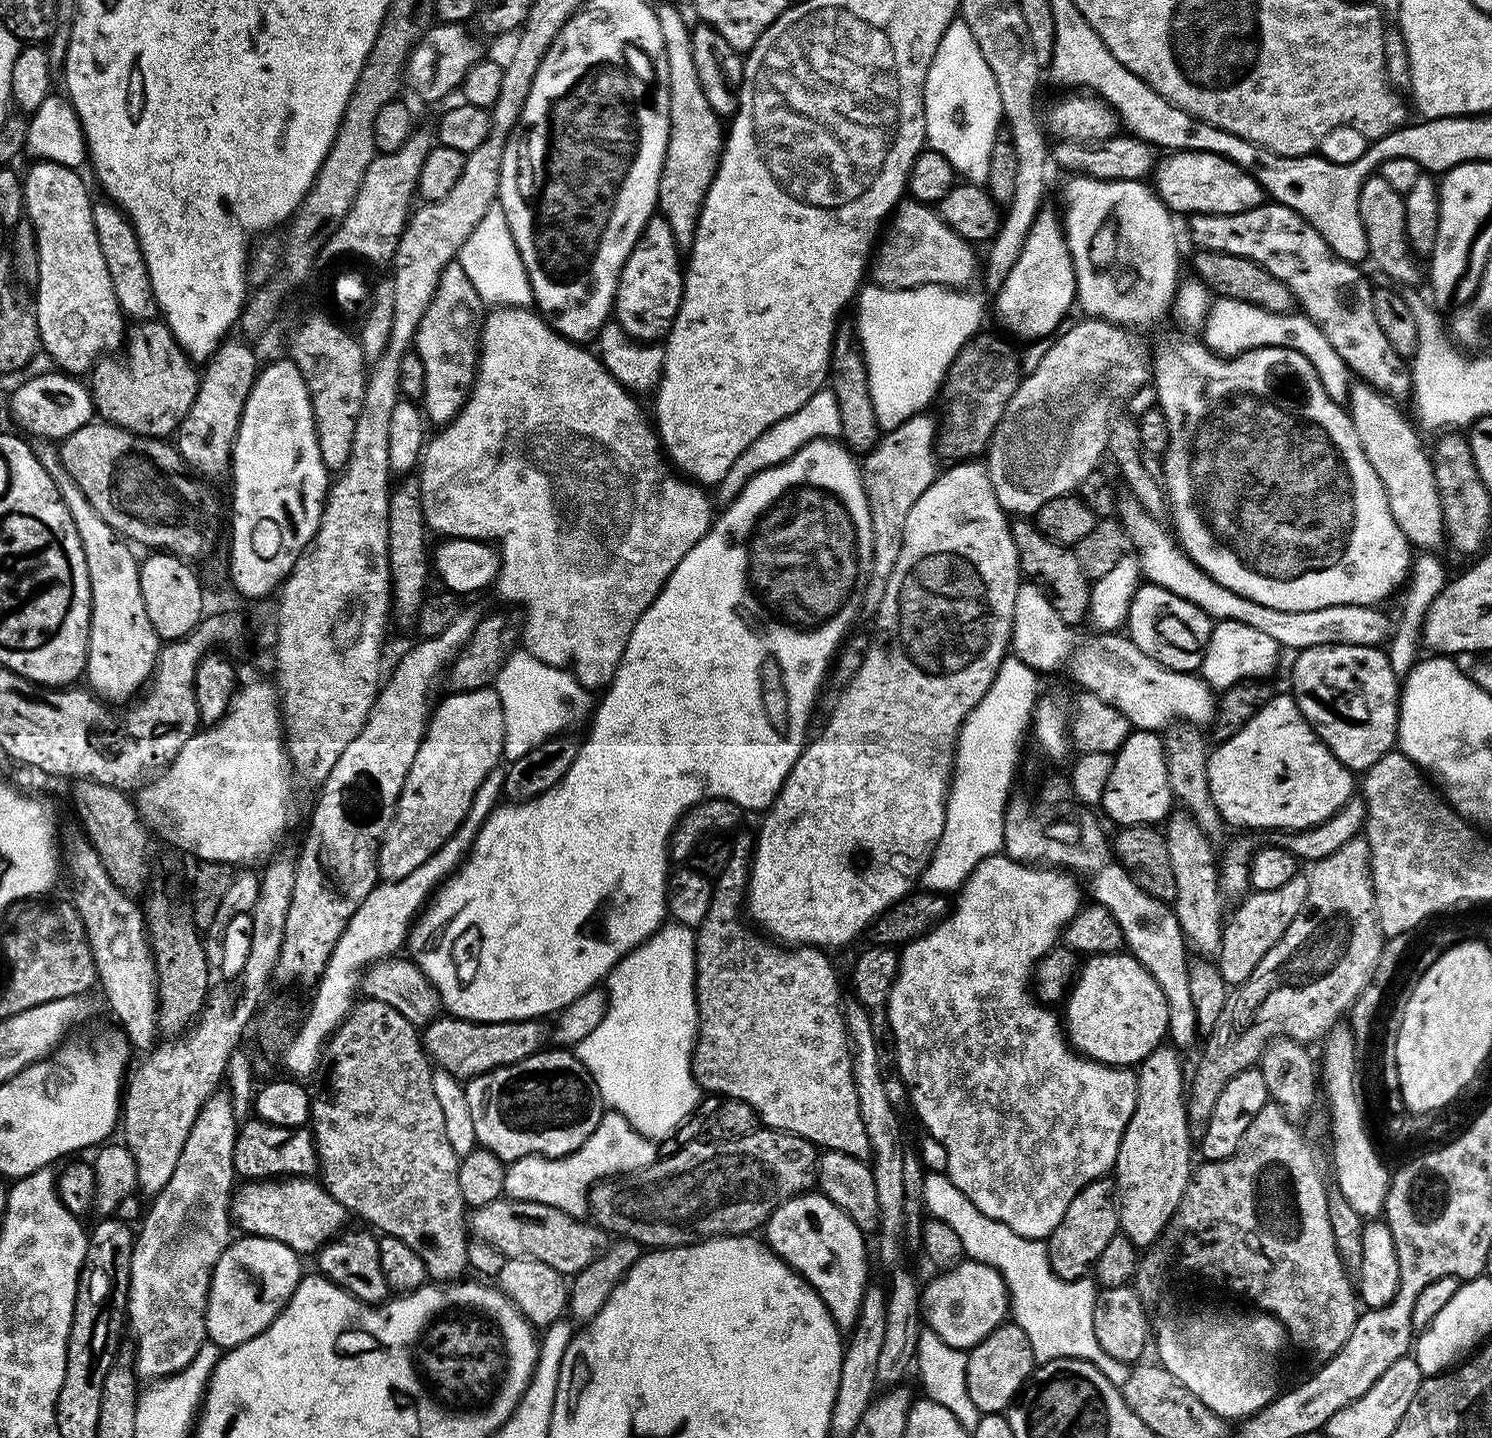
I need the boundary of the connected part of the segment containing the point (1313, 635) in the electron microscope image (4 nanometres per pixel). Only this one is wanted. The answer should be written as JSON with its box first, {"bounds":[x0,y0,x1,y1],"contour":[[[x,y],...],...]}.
{"bounds":[1118,494,1394,650],"contour":[[[1131,494],[1125,495],[1118,504],[1118,519],[1129,545],[1132,544],[1134,555],[1140,561],[1143,579],[1150,584],[1157,584],[1178,598],[1186,598],[1186,602],[1194,602],[1213,621],[1233,620],[1246,626],[1254,626],[1254,630],[1262,630],[1270,634],[1281,649],[1299,650],[1326,646],[1327,644],[1345,644],[1346,646],[1370,646],[1375,648],[1389,639],[1394,628],[1393,621],[1387,620],[1379,611],[1379,607],[1370,604],[1339,604],[1326,606],[1322,610],[1274,610],[1274,606],[1262,606],[1242,594],[1234,594],[1234,590],[1226,590],[1218,582],[1214,582],[1188,556],[1185,556],[1177,541],[1164,530],[1165,525],[1155,520],[1139,501]]]}

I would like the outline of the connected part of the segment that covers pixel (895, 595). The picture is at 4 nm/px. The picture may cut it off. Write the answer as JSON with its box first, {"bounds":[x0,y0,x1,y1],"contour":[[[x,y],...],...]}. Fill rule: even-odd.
{"bounds":[750,461,1022,950],"contour":[[[959,461],[946,468],[945,472],[943,469],[937,475],[936,481],[925,490],[922,498],[918,498],[918,502],[910,506],[910,514],[906,514],[901,553],[898,554],[893,572],[886,582],[881,606],[874,613],[876,629],[872,632],[872,641],[864,652],[860,669],[853,674],[848,689],[833,706],[824,729],[805,743],[804,753],[800,755],[798,762],[794,762],[782,790],[776,795],[776,801],[763,813],[764,825],[761,826],[760,833],[755,833],[754,855],[750,860],[750,884],[754,892],[756,888],[758,903],[772,904],[771,935],[781,945],[811,946],[821,950],[840,948],[843,944],[850,943],[859,932],[861,935],[889,906],[913,891],[938,846],[938,838],[942,838],[960,726],[970,710],[974,710],[974,706],[982,702],[986,690],[990,690],[1012,643],[1014,598],[1018,598],[1022,573],[1008,514],[998,502],[993,483],[990,482],[988,467],[983,461]]]}

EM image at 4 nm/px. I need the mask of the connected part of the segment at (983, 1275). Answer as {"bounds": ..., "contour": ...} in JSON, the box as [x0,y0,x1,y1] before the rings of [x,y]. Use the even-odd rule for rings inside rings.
{"bounds":[922,1258,1010,1350],"contour":[[[967,1258],[953,1268],[946,1268],[935,1273],[936,1277],[922,1288],[922,1315],[927,1331],[938,1334],[946,1346],[954,1346],[961,1350],[973,1348],[986,1334],[990,1334],[1010,1316],[1010,1293],[1004,1284],[1004,1273],[999,1268],[992,1268],[977,1260]]]}

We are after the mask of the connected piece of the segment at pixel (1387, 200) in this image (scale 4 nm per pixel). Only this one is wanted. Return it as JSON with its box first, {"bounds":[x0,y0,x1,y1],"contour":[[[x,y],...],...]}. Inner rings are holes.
{"bounds":[1358,174,1420,285],"contour":[[[1379,174],[1368,176],[1366,182],[1362,182],[1362,194],[1358,194],[1358,214],[1362,214],[1371,263],[1376,263],[1393,280],[1389,280],[1393,285],[1418,283],[1420,268],[1406,240],[1406,210],[1402,193],[1394,190],[1394,186]]]}

